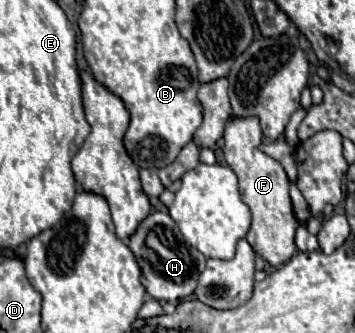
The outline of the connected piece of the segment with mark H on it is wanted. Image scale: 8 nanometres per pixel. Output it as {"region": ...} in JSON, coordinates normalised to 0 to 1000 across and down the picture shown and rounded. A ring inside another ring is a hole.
{"region":[[[451,634],[423,640],[400,664],[389,694],[366,712],[361,742],[377,760],[383,790],[400,814],[400,856],[411,880],[445,904],[501,910],[518,892],[535,892],[552,868],[558,826],[580,802],[580,772],[563,754],[524,736],[518,712],[507,706],[496,670],[473,640],[451,640]]]}

